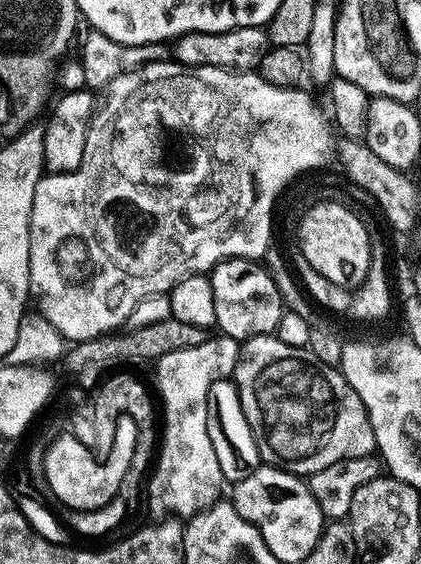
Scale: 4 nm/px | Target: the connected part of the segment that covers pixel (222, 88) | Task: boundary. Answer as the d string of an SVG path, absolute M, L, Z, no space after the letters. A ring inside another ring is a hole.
M169 59L160 62L146 62L134 69L127 69L123 73L117 75L113 81L106 86L106 94L104 102L99 102L98 108L93 112L92 122L88 125L86 131L86 151L82 151L82 163L73 173L54 173L45 175L40 178L38 187L34 187L34 203L30 211L30 297L34 302L35 308L38 310L54 328L59 331L65 342L75 343L84 340L94 339L104 334L111 334L113 331L119 330L121 326L127 322L128 316L134 311L134 307L138 307L138 303L142 303L142 299L146 299L150 295L158 295L159 293L171 293L173 287L182 279L186 279L195 273L207 274L220 261L225 261L228 257L247 257L249 259L260 259L270 246L272 241L272 221L274 222L274 210L277 208L277 201L281 197L282 192L291 183L307 174L309 171L318 171L328 161L328 156L333 156L334 141L332 145L332 133L329 122L326 120L326 113L319 109L312 102L312 97L308 93L303 93L303 88L287 89L286 87L274 87L270 83L266 83L266 79L262 79L259 72L256 71L233 71L231 69L219 69L218 67L198 67L197 65L181 65L175 59Z

